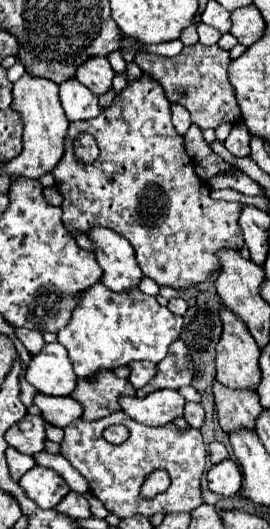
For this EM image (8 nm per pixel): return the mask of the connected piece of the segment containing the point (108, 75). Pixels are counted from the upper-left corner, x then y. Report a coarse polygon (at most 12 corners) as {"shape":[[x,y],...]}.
{"shape":[[91,57],[77,69],[77,81],[93,95],[111,89],[115,71],[105,57]]}

